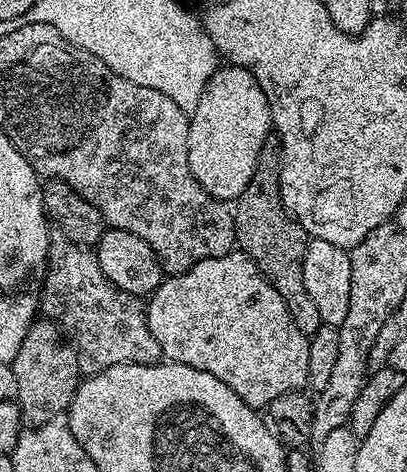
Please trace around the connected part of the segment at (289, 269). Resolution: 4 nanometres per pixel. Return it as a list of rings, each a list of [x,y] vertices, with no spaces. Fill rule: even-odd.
[[[265,158],[258,163],[247,190],[235,201],[233,221],[237,235],[236,247],[253,259],[255,266],[259,266],[259,270],[279,294],[279,298],[283,298],[291,314],[291,322],[295,322],[295,326],[299,326],[305,336],[315,335],[323,325],[319,318],[319,309],[315,307],[311,294],[307,294],[307,286],[303,282],[303,254],[307,250],[309,240],[304,230],[283,206],[281,174],[276,159]]]

